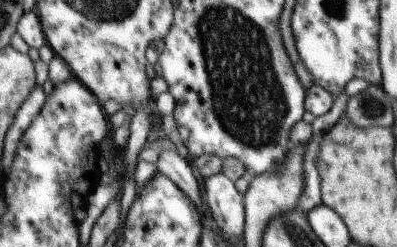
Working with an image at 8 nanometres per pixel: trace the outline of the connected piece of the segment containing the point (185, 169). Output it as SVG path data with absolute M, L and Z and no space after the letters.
M161 150L155 163L157 171L167 176L191 200L200 215L200 195L190 165L175 150Z

